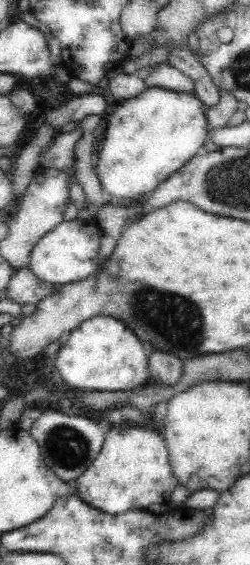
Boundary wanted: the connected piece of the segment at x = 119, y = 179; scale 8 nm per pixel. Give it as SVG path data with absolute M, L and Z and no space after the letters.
M146 88L144 92L119 102L116 110L107 116L108 128L102 140L102 149L96 157L95 172L103 190L112 197L140 198L153 191L173 172L180 170L210 139L211 128L206 119L206 107L196 93L177 92L168 88Z

